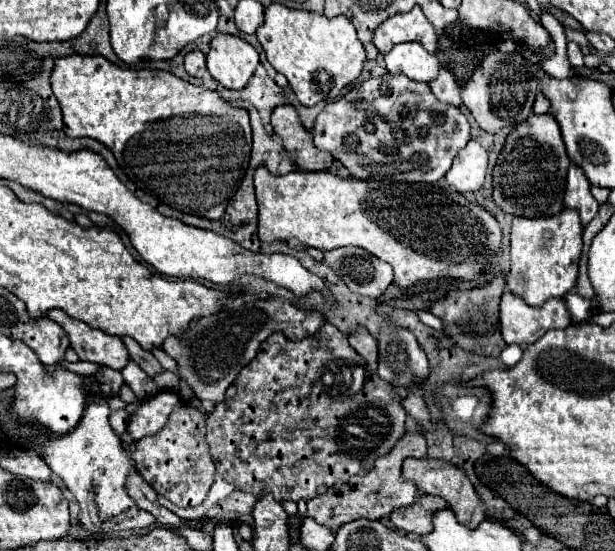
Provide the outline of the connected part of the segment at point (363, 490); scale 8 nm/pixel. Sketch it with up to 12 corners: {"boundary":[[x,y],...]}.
{"boundary":[[406,431],[366,475],[334,483],[308,501],[308,517],[336,531],[382,519],[420,495],[402,477],[426,457],[420,431]]}

